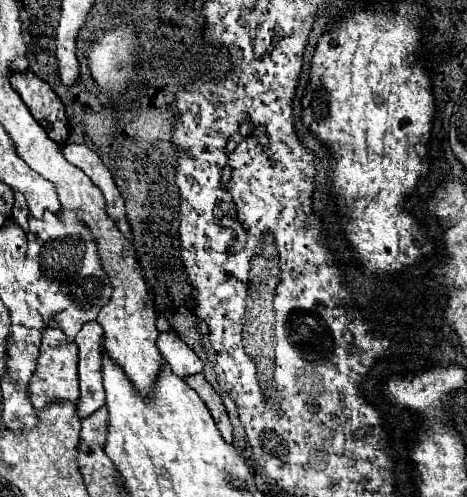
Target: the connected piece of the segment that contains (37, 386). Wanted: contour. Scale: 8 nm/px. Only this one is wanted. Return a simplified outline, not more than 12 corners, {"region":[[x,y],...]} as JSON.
{"region":[[46,327],[30,381],[36,409],[78,403],[78,347]]}

